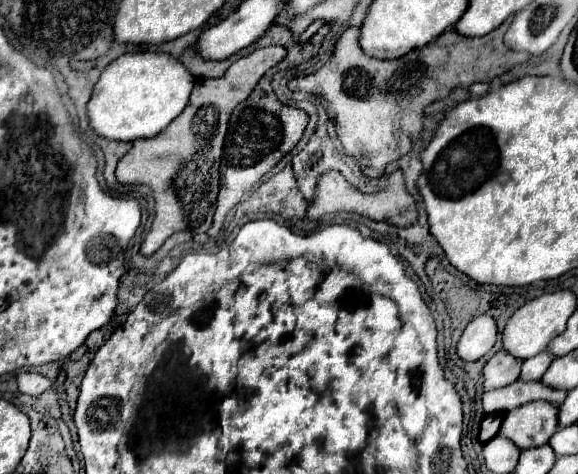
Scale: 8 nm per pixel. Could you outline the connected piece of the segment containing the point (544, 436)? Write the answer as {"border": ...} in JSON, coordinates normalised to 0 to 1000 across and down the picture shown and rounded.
{"border":[[[915,848],[915,857],[898,857],[870,878],[863,916],[888,928],[901,949],[939,941],[967,903],[964,865],[967,857],[950,857],[950,848]]]}

